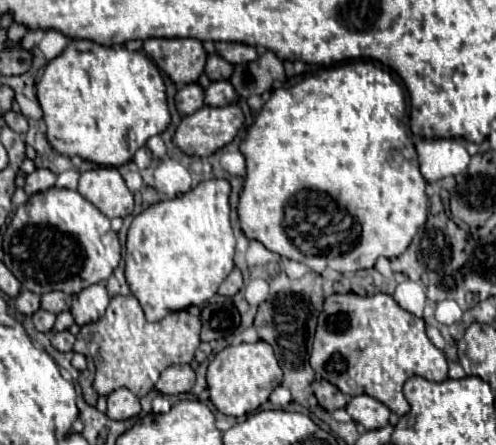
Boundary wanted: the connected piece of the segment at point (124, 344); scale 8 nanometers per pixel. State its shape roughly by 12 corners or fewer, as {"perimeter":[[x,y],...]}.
{"perimeter":[[114,296],[80,328],[94,388],[142,398],[162,370],[190,364],[200,308],[148,322],[134,296]]}

